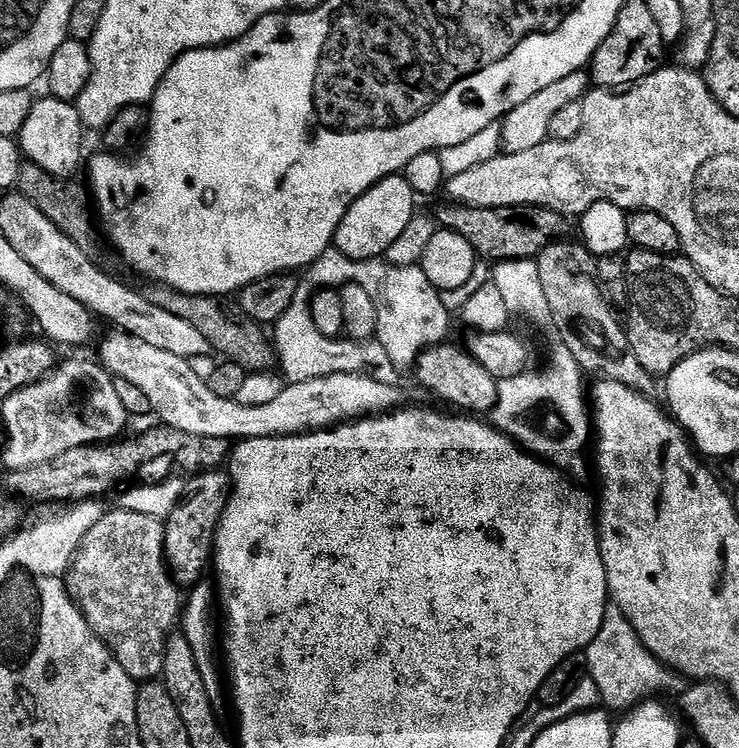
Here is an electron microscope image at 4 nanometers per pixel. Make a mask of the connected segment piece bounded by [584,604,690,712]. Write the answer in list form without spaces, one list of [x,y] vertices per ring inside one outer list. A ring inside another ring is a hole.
[[[613,604],[609,605],[604,615],[602,628],[586,647],[584,657],[587,675],[596,682],[603,705],[621,712],[635,707],[637,702],[659,695],[658,692],[679,696],[686,692],[690,683],[687,677],[673,672],[646,650],[624,612]]]

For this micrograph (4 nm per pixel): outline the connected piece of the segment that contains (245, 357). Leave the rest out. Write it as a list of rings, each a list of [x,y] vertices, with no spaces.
[[[152,286],[152,289],[147,289],[146,295],[154,306],[190,322],[190,326],[195,326],[201,332],[202,338],[210,342],[213,353],[221,352],[224,355],[221,357],[225,361],[241,364],[249,373],[269,371],[273,367],[272,363],[278,360],[278,352],[273,341],[269,337],[269,341],[264,337],[265,329],[251,322],[239,324],[234,317],[228,316],[227,310],[224,309],[223,299],[198,294],[188,296],[185,292],[175,292],[173,288],[163,286]]]

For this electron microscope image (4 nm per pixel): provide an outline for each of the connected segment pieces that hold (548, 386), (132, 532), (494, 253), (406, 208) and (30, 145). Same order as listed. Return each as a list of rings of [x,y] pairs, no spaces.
[[[556,340],[548,352],[545,372],[529,370],[521,376],[499,381],[498,402],[490,413],[491,423],[525,452],[561,470],[572,468],[573,474],[584,480],[588,472],[590,476],[590,437],[594,432],[584,379],[586,373],[574,358],[572,348]]]
[[[117,507],[115,511],[105,511],[104,517],[90,529],[86,538],[82,538],[82,542],[72,558],[72,567],[69,568],[66,577],[68,592],[72,595],[75,604],[80,607],[80,613],[86,618],[90,630],[94,630],[97,638],[112,651],[112,656],[120,663],[122,670],[126,670],[126,674],[130,674],[130,678],[137,682],[154,680],[164,675],[164,651],[168,637],[173,634],[182,616],[182,592],[176,581],[173,580],[172,573],[168,570],[168,564],[164,560],[164,520],[150,514],[134,514],[128,508]]]
[[[445,203],[445,208],[440,208],[434,212],[434,219],[441,229],[458,234],[470,242],[470,246],[476,251],[477,257],[481,261],[492,260],[499,262],[501,260],[530,260],[540,255],[546,246],[563,241],[565,217],[560,213],[543,208],[542,206],[514,206],[513,208],[467,208],[464,204]]]
[[[403,175],[379,180],[374,187],[366,190],[366,194],[362,194],[362,198],[354,202],[354,206],[350,206],[350,210],[346,210],[346,218],[342,218],[336,231],[334,246],[352,260],[380,260],[388,253],[390,246],[394,246],[402,230],[410,226],[413,216],[417,215],[416,200],[418,194],[410,182],[404,180]]]
[[[51,94],[45,97],[45,100],[37,99],[33,103],[30,118],[26,118],[26,126],[22,126],[18,143],[27,163],[37,164],[57,180],[68,180],[82,168],[81,145],[85,126],[75,103],[58,100]]]

